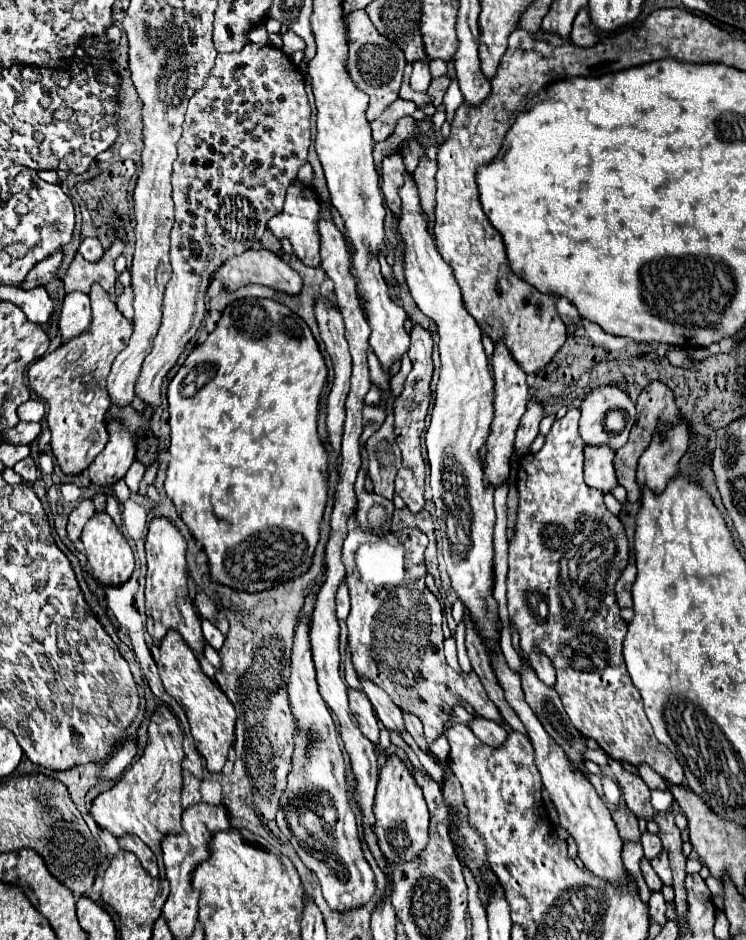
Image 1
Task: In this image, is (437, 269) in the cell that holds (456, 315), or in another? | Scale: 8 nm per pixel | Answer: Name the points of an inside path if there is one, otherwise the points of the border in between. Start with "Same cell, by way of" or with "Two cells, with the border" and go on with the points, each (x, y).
Same cell, by way of (450, 292)

